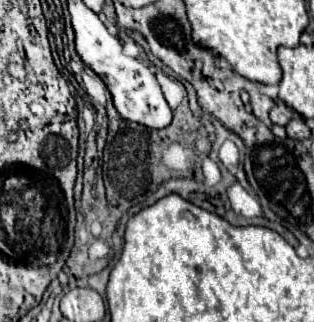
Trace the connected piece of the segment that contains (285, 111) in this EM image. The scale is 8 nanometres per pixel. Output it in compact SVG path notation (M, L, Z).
M276 104L276 106L270 110L270 120L272 120L274 124L286 126L292 118L294 118L294 112L292 112L286 104Z

